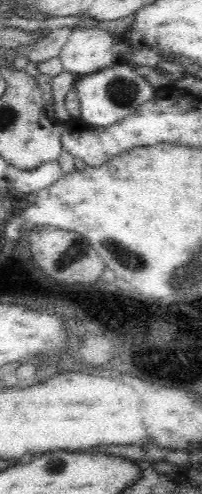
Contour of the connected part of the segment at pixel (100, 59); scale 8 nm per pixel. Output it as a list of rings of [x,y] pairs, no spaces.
[[[75,27],[59,58],[65,71],[84,76],[117,63],[113,36],[101,28]]]

